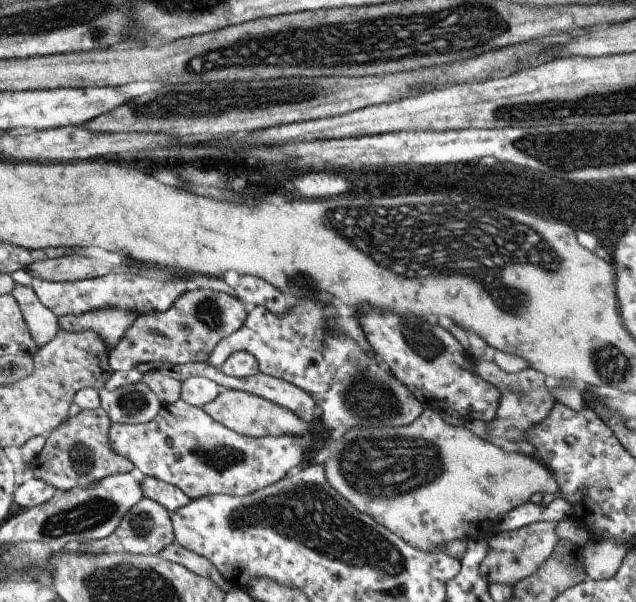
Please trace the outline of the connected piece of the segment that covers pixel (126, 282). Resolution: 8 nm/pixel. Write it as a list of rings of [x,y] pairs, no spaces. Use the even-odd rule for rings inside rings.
[[[109,274],[100,278],[78,282],[57,283],[34,278],[31,286],[39,299],[60,318],[67,314],[81,315],[101,308],[121,308],[122,310],[133,310],[139,314],[166,312],[173,307],[173,304],[181,295],[189,291],[192,284],[185,278],[182,281],[171,281],[171,279],[151,280],[137,275]]]

